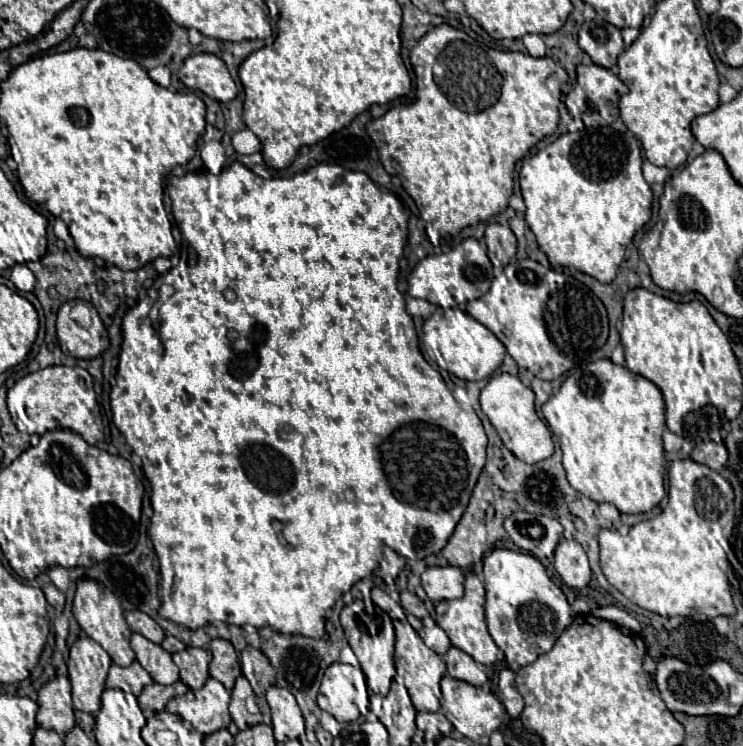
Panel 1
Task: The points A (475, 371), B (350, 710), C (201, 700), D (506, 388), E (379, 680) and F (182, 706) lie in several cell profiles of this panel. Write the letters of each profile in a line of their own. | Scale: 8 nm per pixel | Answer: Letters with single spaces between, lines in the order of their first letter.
A
B
C F
D
E

